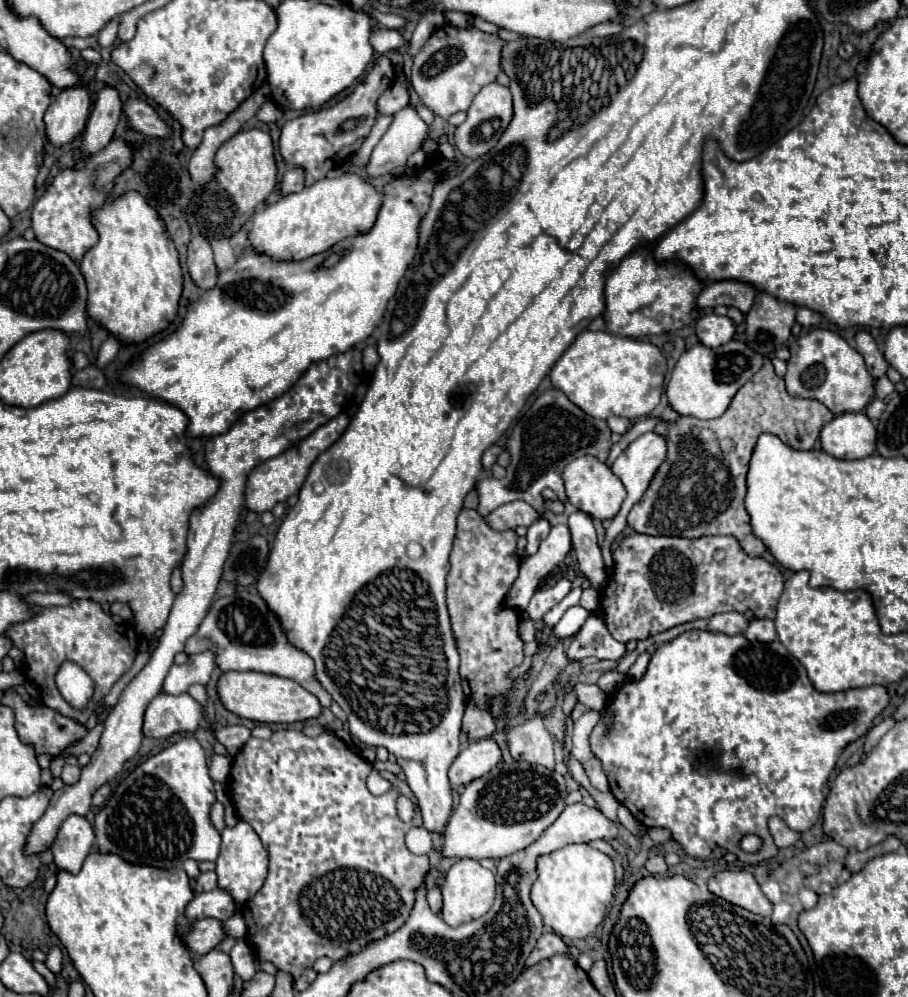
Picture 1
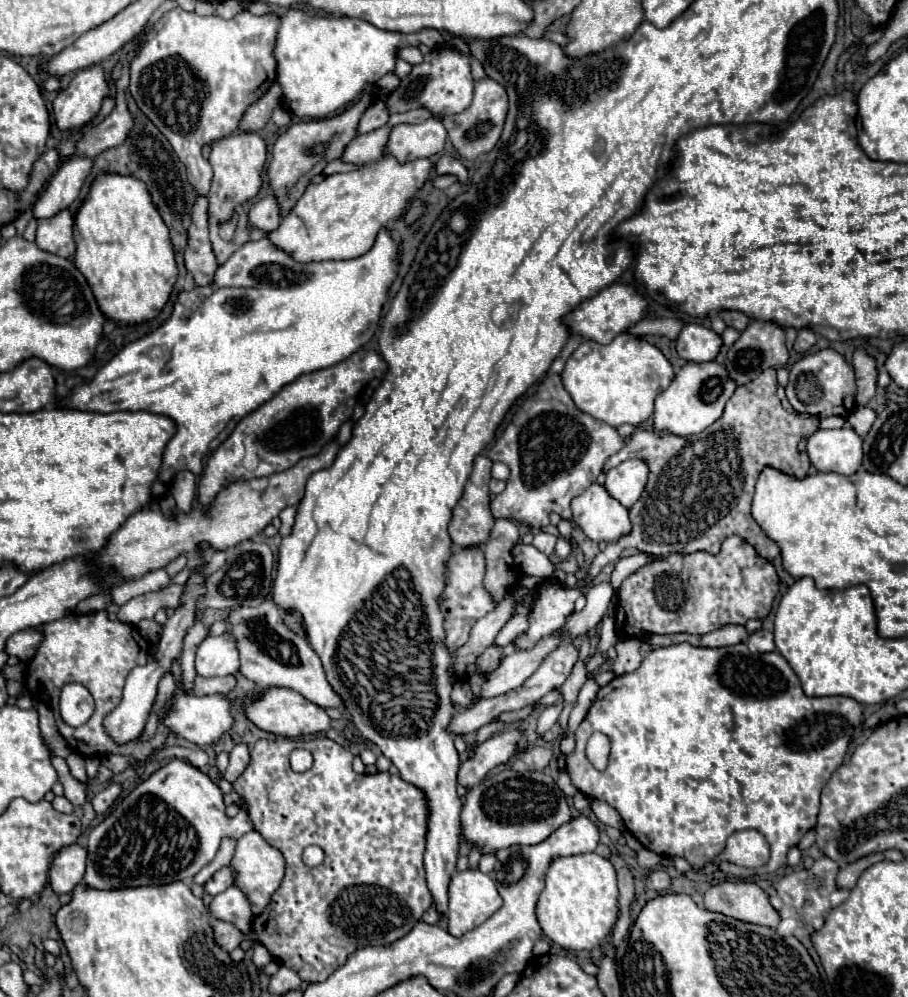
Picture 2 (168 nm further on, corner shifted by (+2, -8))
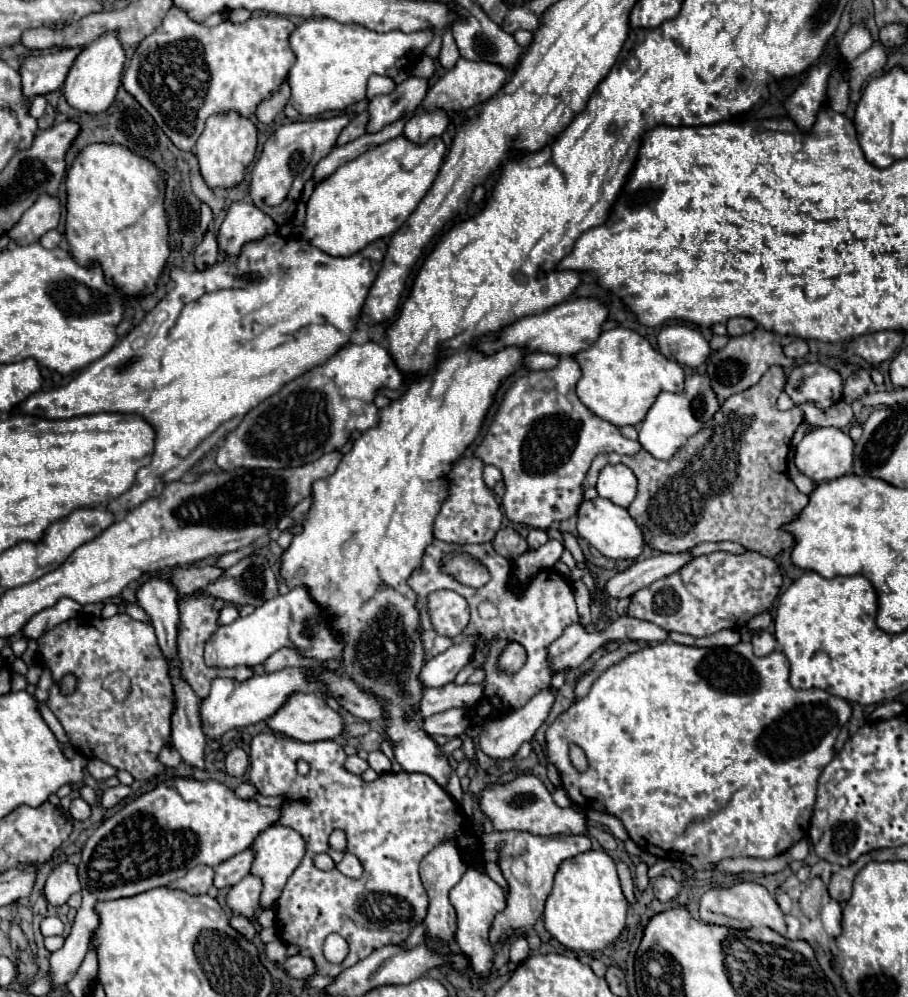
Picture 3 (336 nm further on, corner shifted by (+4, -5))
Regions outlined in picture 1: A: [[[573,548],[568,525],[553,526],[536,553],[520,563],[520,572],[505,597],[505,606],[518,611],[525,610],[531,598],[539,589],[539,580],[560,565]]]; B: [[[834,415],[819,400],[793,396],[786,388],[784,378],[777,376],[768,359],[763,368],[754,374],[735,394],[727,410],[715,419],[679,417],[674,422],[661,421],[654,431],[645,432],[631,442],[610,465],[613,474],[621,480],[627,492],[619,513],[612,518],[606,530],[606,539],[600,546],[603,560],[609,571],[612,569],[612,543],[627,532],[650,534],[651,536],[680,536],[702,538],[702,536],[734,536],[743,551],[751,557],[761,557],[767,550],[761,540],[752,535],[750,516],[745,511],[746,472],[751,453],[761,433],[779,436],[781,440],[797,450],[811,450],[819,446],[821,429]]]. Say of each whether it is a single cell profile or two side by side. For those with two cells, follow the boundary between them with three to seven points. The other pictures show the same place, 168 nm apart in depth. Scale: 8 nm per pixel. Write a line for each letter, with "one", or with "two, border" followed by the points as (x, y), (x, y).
A: one
B: two, border (653, 431), (666, 439), (666, 455), (642, 496), (628, 511), (628, 527)

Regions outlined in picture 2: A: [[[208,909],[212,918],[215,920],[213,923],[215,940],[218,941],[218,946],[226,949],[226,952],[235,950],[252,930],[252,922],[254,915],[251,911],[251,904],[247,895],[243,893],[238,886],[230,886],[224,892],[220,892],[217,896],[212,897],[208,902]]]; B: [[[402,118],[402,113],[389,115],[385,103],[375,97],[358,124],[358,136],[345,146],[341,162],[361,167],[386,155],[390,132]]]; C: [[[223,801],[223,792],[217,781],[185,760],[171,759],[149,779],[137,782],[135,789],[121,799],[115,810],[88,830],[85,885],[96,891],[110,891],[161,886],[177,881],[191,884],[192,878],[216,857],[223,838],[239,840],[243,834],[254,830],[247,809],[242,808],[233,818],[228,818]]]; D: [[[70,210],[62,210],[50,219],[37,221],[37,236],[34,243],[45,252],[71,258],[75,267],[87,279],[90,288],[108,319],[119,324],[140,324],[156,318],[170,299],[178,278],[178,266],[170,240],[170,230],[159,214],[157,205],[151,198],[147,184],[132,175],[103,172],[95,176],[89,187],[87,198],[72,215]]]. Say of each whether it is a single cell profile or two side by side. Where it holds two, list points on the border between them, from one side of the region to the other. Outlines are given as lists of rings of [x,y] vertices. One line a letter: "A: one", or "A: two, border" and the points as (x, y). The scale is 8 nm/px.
A: two, border (215, 920), (217, 918), (230, 921), (245, 937)
B: two, border (390, 115), (387, 121), (379, 127), (367, 133), (358, 133)
C: one
D: two, border (74, 215), (72, 217), (72, 240), (75, 248), (71, 258)

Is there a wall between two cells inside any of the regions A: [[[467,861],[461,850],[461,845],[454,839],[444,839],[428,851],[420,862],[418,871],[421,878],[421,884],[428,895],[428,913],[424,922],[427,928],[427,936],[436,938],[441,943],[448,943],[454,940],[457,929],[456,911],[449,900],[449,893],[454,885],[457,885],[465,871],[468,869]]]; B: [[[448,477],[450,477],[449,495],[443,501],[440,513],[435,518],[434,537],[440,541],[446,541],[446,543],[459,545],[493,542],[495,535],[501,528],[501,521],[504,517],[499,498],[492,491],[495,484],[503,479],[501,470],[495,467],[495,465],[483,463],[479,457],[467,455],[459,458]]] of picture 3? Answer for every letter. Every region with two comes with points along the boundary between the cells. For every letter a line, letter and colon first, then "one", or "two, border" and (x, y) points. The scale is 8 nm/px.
A: one
B: two, border (486, 464), (483, 467), (482, 478), (491, 490)

